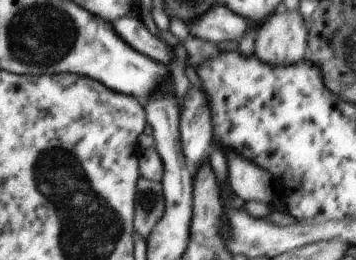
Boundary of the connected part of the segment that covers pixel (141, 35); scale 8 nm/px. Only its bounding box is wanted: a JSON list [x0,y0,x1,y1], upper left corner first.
[111,17,171,65]

